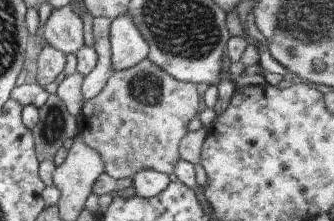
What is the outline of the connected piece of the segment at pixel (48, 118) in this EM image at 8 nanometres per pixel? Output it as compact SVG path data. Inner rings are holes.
M48 94L45 104L38 108L37 124L32 128L38 173L44 186L52 184L55 168L53 156L66 138L77 133L76 116L69 114L56 94Z

